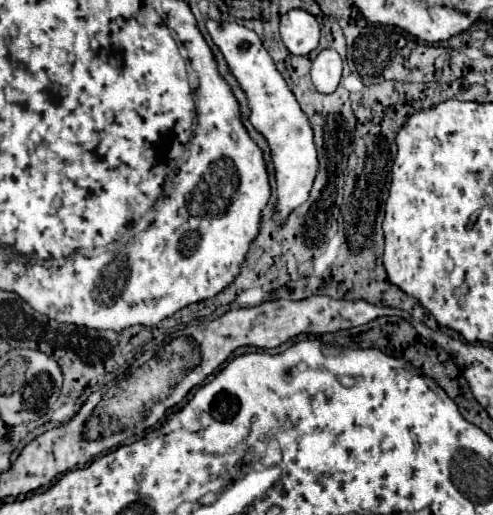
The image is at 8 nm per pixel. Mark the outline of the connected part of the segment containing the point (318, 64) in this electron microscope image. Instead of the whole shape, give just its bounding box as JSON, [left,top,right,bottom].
[310,49,342,93]

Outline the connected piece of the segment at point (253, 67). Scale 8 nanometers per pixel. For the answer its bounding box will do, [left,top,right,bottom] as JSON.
[206,21,318,225]

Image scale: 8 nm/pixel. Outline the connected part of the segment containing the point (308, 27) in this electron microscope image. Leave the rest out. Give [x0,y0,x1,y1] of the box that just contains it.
[280,9,318,55]

